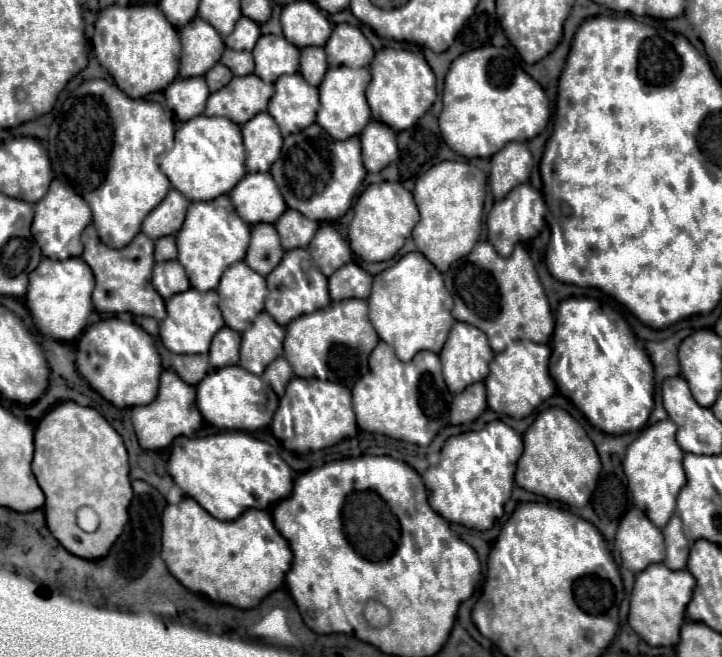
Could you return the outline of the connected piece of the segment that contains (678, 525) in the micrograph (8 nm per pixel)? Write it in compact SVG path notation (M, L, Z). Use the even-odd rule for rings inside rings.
M672 515L668 525L664 527L664 539L666 539L666 559L664 565L670 567L672 571L676 569L686 569L688 553L690 553L690 541L684 535L682 521L678 515Z

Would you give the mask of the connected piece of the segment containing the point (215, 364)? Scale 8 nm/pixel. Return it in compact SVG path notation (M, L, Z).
M224 327L214 335L212 345L210 345L210 367L220 369L228 365L238 363L238 351L240 351L240 333Z

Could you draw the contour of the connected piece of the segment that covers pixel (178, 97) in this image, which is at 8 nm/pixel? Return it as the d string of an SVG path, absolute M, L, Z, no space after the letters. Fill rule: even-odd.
M178 77L174 79L174 83L170 83L164 95L166 95L166 105L176 113L176 117L180 121L188 121L204 113L210 89L204 77L194 77L194 79Z

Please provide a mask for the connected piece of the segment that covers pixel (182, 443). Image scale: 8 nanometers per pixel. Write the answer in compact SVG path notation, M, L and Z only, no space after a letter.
M224 431L202 439L176 439L168 473L188 497L196 499L220 521L232 521L246 509L270 509L290 495L294 481L292 469L272 445L244 431Z

